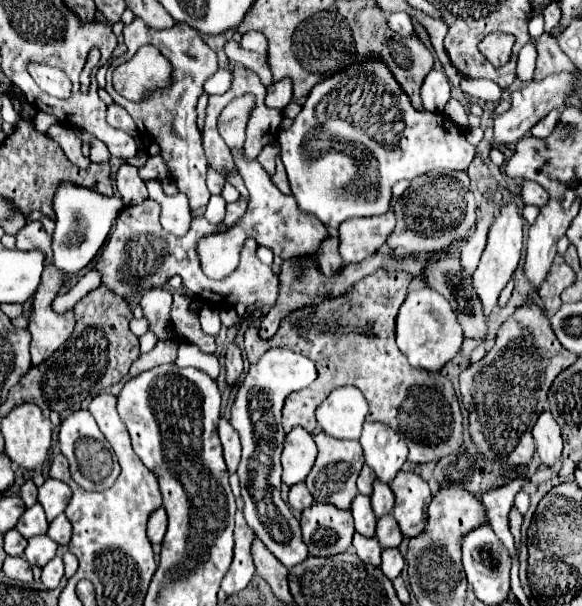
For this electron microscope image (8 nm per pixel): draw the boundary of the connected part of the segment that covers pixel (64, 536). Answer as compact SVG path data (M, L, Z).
M62 513L62 515L58 515L58 517L50 523L46 535L48 535L52 541L56 541L58 545L68 545L68 541L70 541L70 533L72 533L70 521L68 521L66 515Z

